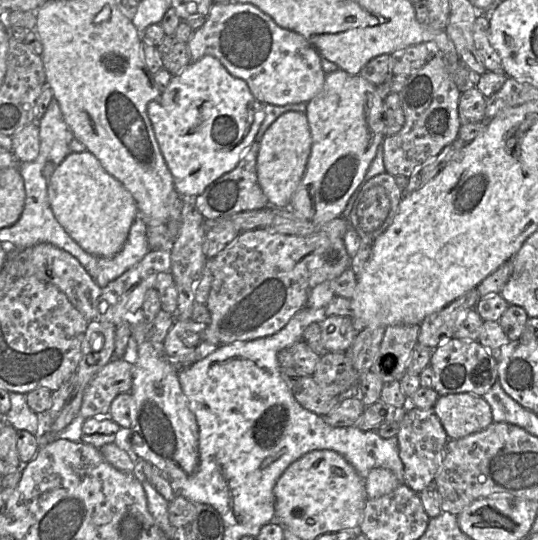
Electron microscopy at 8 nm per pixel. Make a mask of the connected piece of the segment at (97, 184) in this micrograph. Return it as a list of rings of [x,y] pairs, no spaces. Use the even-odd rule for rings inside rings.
[[[70,152],[55,168],[48,180],[47,193],[51,210],[58,223],[87,253],[95,257],[110,258],[121,251],[138,215],[137,205],[130,192],[108,174],[98,159],[90,152]]]

